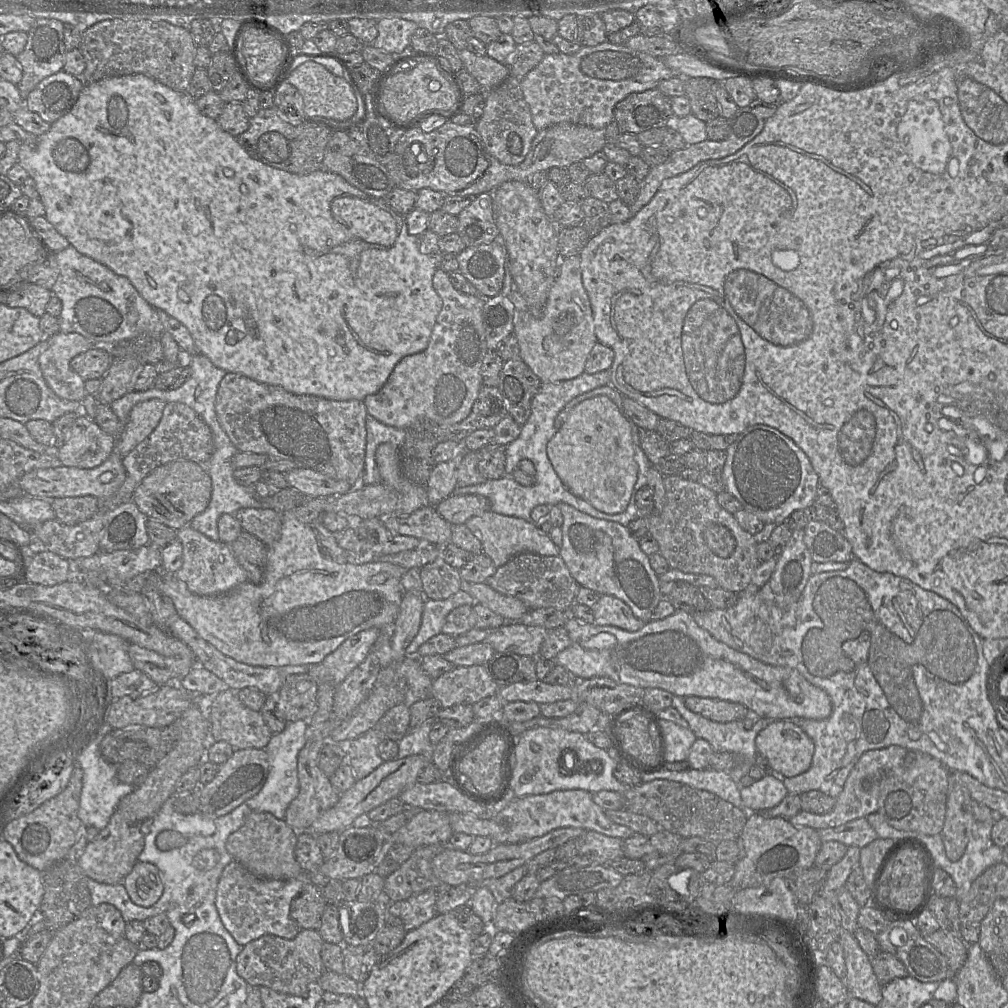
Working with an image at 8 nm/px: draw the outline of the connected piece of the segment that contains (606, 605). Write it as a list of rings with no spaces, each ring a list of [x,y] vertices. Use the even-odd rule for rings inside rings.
[[[601,595],[592,609],[594,624],[599,626],[615,626],[629,632],[636,632],[644,625],[644,622],[635,617],[632,609],[624,601],[612,595]]]

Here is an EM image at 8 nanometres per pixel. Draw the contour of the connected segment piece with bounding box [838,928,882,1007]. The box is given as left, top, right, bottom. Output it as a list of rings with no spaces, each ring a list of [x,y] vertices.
[[[841,928],[838,941],[844,950],[845,985],[849,995],[877,1007],[882,1000],[882,985],[873,971],[871,958],[862,950],[853,933],[844,928]]]

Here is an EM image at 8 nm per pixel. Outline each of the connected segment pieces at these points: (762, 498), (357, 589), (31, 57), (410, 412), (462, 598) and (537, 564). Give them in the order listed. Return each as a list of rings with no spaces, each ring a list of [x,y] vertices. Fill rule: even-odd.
[[[771,426],[747,427],[726,450],[722,471],[725,491],[763,523],[781,524],[794,511],[809,508],[814,502],[819,476],[807,455],[795,442]]]
[[[293,509],[281,514],[281,535],[267,547],[264,575],[259,584],[247,581],[224,594],[200,596],[192,593],[174,575],[161,571],[161,591],[172,600],[177,614],[224,655],[244,664],[261,667],[318,664],[350,636],[374,627],[380,630],[380,634],[372,650],[381,668],[392,666],[393,623],[404,594],[401,578],[408,569],[389,562],[337,563],[322,550],[311,526],[294,517]]]
[[[36,19],[28,31],[24,50],[16,57],[22,70],[17,88],[24,101],[45,78],[63,70],[64,24],[53,19]]]
[[[440,268],[433,276],[433,287],[442,299],[442,309],[427,348],[403,357],[382,388],[363,400],[367,414],[385,425],[405,429],[419,418],[438,424],[459,423],[471,412],[482,387],[480,369],[488,351],[483,322],[486,299],[455,289],[449,274]]]
[[[464,589],[444,600],[426,599],[418,633],[407,646],[407,656],[416,656],[419,647],[432,637],[442,633],[442,627],[449,613],[462,605],[474,605],[474,598]]]
[[[534,553],[518,554],[496,569],[486,583],[495,591],[521,600],[529,610],[555,608],[569,612],[575,604],[579,589],[565,562],[558,556],[542,556]]]

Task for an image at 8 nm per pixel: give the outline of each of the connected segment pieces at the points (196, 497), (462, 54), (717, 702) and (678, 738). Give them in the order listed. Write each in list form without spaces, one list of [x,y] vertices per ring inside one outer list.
[[[175,460],[161,465],[147,474],[136,487],[132,501],[148,518],[179,530],[200,514],[208,505],[212,494],[211,478],[203,464]]]
[[[466,49],[459,50],[458,54],[463,69],[477,80],[481,88],[495,88],[510,76],[504,64],[487,55],[475,55]]]
[[[689,696],[684,700],[690,711],[720,723],[743,720],[750,713],[746,706],[727,700],[697,696]]]
[[[663,719],[659,721],[658,728],[664,741],[666,763],[686,761],[697,739],[693,731]]]

